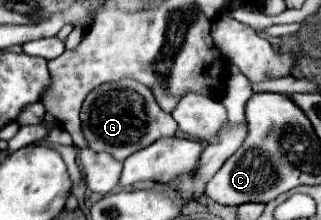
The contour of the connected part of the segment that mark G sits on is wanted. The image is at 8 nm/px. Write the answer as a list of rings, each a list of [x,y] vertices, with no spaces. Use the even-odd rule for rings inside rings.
[[[120,79],[112,83],[104,83],[86,95],[82,103],[82,133],[86,135],[88,149],[106,151],[114,155],[118,161],[124,161],[138,149],[152,145],[160,137],[170,137],[176,133],[178,125],[174,117],[162,111],[152,95],[152,91],[138,83],[136,79]]]

